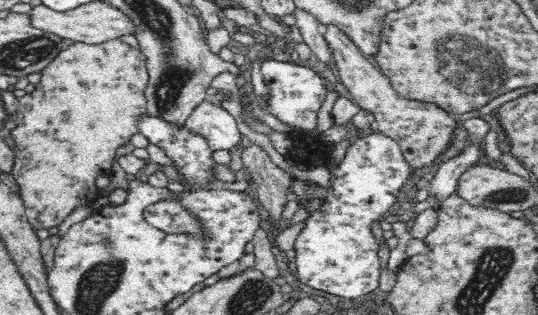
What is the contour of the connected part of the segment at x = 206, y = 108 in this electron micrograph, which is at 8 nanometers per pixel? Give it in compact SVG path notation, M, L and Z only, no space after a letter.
M218 100L202 101L185 121L185 126L190 132L206 138L208 146L214 151L229 150L245 143L238 130L238 123L219 105Z

